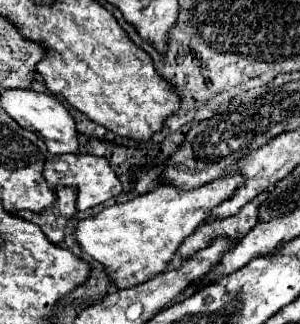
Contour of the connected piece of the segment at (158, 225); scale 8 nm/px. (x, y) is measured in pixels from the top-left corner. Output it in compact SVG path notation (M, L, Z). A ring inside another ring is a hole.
M229 174L195 190L161 184L143 196L109 206L97 216L81 220L75 226L75 238L93 260L101 262L107 268L107 276L115 282L117 288L147 282L147 278L153 278L155 274L159 274L159 270L163 272L167 268L183 238L187 238L197 226L201 226L215 206L231 198L241 182L241 174Z

